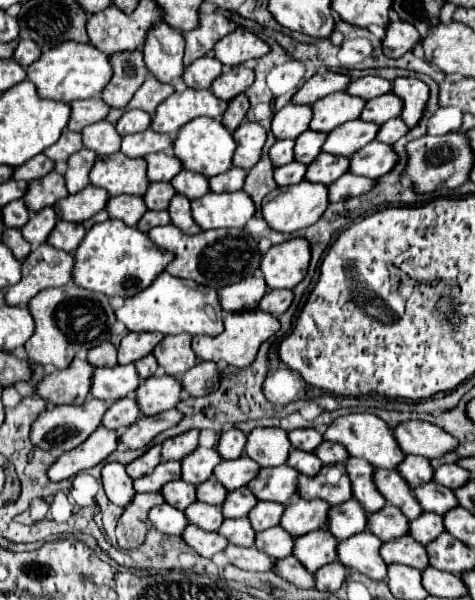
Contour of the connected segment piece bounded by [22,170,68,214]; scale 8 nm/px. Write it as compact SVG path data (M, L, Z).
M52 170L52 174L48 174L46 178L28 182L28 194L24 194L22 200L28 206L28 212L36 214L38 210L52 206L66 194L68 194L68 190L64 186L64 176L58 174L56 170Z

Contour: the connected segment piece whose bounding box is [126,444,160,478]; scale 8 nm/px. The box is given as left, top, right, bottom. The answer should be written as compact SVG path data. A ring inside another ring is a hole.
M154 444L140 458L136 458L134 462L130 462L126 466L126 472L128 472L130 478L140 478L144 474L150 474L158 462L160 462L160 444Z

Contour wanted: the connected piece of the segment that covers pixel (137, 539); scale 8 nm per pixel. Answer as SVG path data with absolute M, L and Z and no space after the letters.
M134 494L116 526L120 548L136 548L144 542L144 534L148 530L148 510L162 502L164 498L160 494Z

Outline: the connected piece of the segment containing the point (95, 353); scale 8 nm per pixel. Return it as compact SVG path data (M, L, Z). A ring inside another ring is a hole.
M102 342L88 350L88 362L92 366L116 366L116 346L112 342Z

